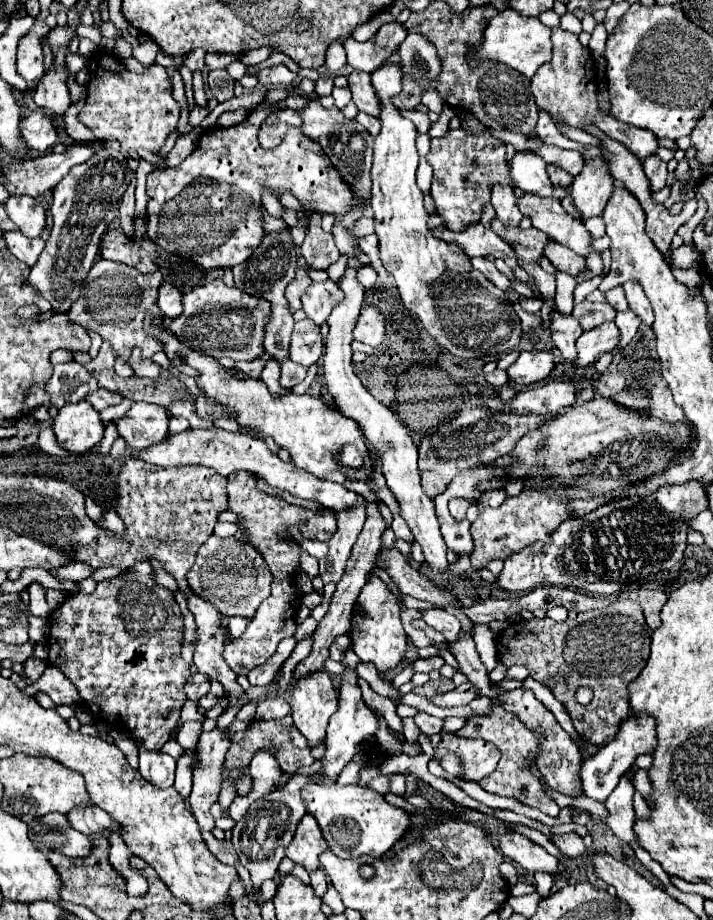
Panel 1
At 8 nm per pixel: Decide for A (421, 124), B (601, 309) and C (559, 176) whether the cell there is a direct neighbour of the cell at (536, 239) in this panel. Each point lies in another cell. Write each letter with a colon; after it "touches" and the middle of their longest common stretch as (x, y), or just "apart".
A: apart
B: apart
C: apart

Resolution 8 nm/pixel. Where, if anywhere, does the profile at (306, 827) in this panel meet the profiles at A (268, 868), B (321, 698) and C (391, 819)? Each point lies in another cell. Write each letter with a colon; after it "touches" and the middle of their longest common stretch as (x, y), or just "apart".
A: touches (294, 834)
B: apart
C: touches (319, 828)

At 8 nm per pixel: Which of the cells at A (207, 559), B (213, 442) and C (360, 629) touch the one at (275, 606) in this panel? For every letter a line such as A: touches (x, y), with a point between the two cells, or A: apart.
A: touches (265, 564)
B: touches (245, 470)
C: apart

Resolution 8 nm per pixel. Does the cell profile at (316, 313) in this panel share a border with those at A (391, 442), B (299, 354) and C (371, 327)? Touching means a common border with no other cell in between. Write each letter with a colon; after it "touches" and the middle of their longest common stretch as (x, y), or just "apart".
A: touches (337, 305)
B: touches (312, 320)
C: apart

